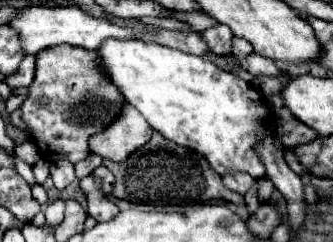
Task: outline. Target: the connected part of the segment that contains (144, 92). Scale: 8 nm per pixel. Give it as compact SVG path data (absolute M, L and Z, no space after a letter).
M107 38L97 50L99 72L111 78L111 84L123 98L135 106L149 126L179 146L191 148L207 158L219 174L241 170L253 178L265 176L265 166L253 152L255 124L271 116L263 96L257 90L199 56L185 54L157 42Z

